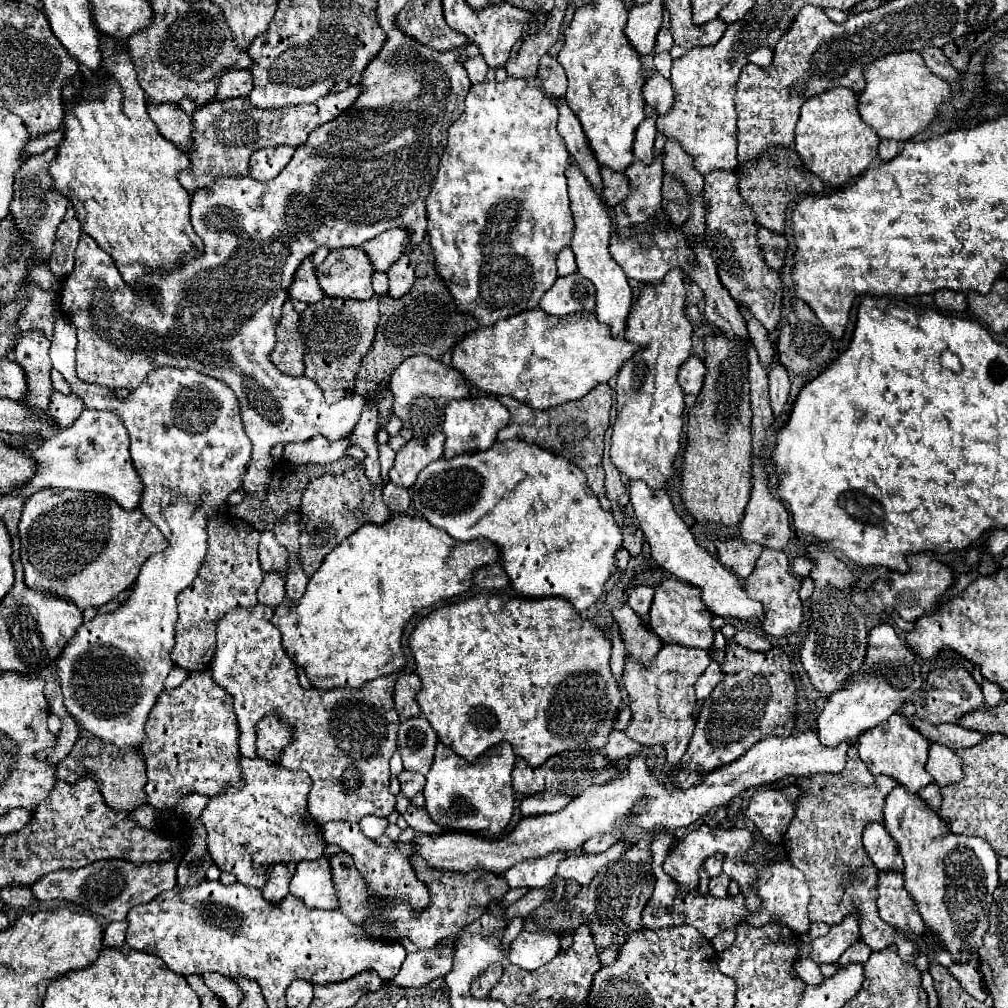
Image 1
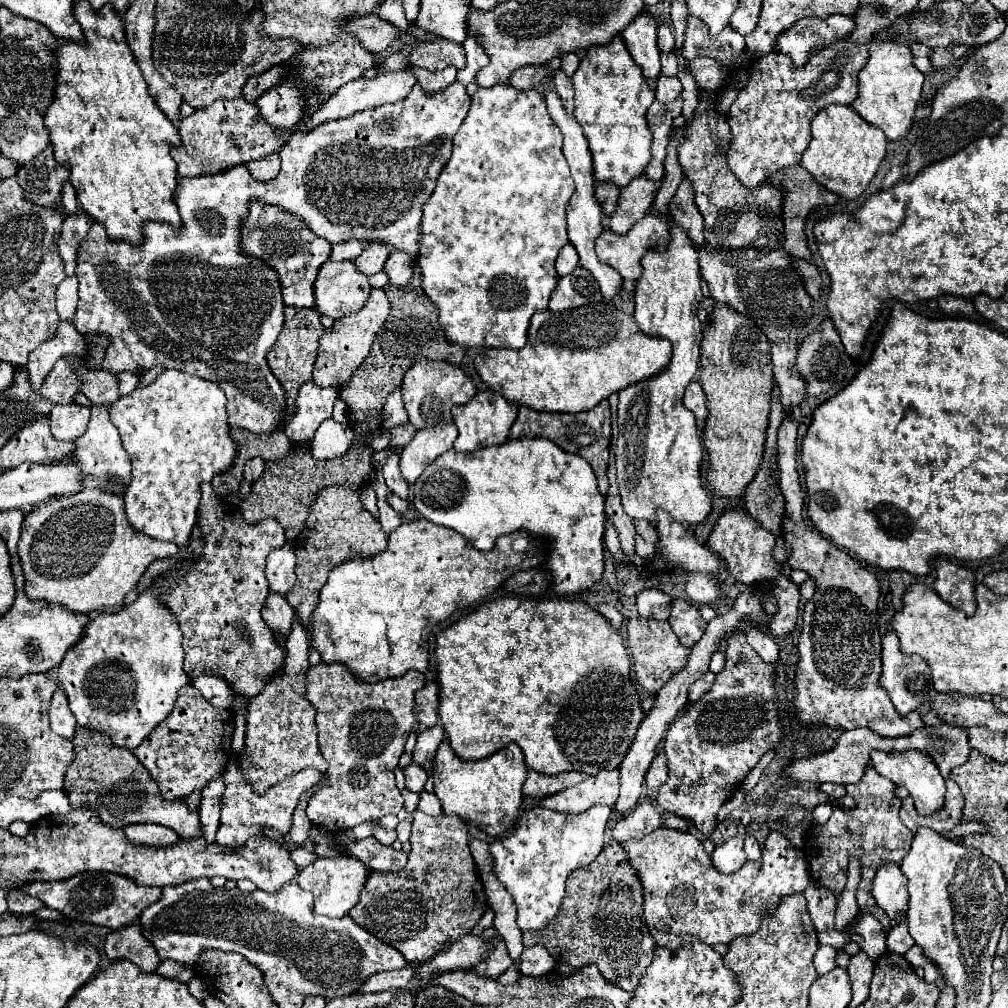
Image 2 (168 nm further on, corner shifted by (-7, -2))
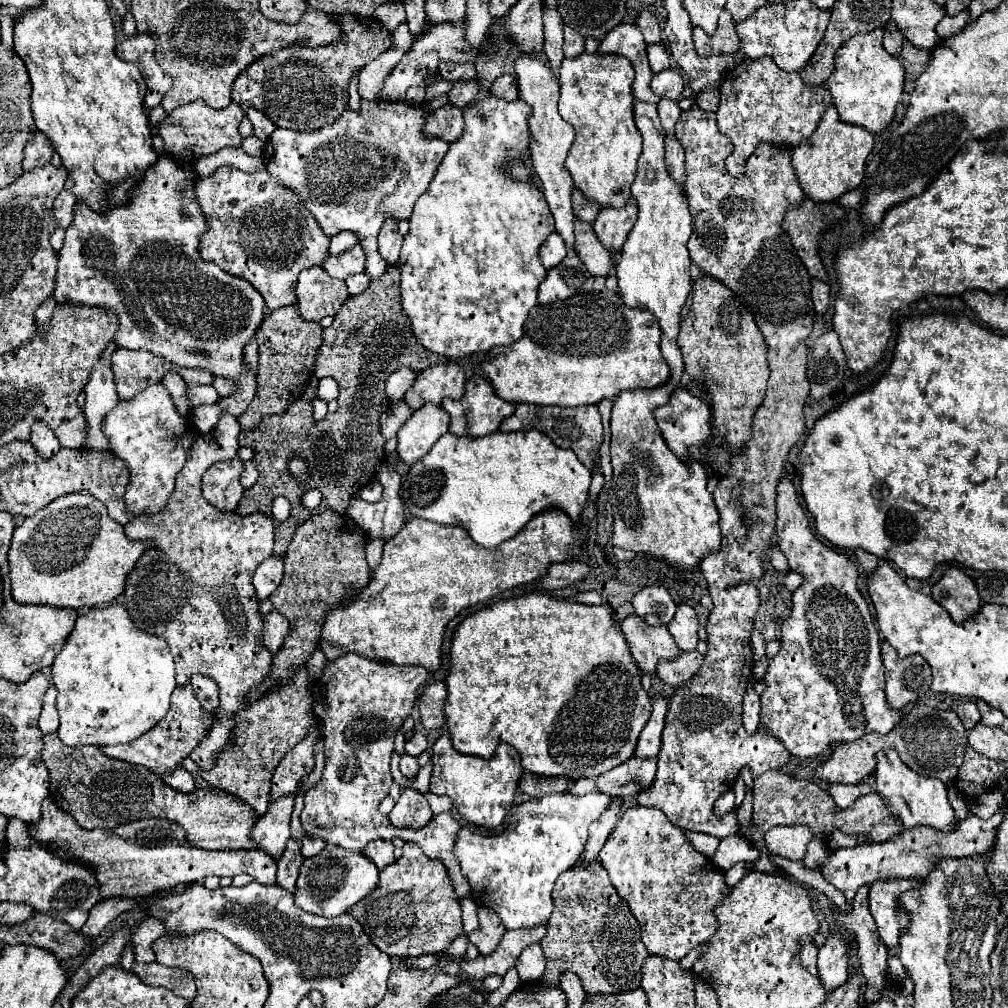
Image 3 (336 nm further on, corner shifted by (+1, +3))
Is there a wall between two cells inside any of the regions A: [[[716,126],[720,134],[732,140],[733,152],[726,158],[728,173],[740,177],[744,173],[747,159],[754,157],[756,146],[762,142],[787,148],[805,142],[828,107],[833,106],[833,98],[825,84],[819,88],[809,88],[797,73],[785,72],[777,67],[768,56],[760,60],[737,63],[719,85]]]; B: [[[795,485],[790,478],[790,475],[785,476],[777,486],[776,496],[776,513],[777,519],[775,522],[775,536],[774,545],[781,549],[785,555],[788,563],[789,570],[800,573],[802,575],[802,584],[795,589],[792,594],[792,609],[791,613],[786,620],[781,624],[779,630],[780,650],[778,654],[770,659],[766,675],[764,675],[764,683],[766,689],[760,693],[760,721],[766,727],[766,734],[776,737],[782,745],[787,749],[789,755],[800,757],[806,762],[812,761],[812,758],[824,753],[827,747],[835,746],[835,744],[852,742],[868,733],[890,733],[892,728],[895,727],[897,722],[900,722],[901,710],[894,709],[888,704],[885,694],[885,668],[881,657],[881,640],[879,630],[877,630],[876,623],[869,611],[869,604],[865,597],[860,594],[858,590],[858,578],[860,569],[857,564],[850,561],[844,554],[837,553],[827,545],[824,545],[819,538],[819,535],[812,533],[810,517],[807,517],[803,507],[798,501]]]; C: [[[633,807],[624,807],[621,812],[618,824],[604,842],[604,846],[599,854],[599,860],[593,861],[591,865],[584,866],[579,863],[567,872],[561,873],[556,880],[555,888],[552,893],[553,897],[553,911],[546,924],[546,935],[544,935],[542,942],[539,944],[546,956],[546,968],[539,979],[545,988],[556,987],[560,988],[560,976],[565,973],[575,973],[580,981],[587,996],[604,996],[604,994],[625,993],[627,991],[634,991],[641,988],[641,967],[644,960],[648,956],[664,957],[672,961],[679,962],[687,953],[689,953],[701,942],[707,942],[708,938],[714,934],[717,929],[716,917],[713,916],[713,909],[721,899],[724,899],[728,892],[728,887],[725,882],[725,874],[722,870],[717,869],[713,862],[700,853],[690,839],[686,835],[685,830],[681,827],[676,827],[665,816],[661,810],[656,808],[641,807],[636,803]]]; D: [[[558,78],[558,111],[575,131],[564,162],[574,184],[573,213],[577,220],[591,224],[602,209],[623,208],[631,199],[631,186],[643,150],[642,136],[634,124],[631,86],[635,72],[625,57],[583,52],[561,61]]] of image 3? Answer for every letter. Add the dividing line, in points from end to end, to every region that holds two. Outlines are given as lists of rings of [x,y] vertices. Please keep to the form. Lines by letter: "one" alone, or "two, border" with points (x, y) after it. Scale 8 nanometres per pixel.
A: one
B: one
C: two, border (599, 859), (617, 895), (629, 908), (631, 915), (637, 922), (640, 940), (648, 955)
D: two, border (574, 188), (576, 187), (601, 209)

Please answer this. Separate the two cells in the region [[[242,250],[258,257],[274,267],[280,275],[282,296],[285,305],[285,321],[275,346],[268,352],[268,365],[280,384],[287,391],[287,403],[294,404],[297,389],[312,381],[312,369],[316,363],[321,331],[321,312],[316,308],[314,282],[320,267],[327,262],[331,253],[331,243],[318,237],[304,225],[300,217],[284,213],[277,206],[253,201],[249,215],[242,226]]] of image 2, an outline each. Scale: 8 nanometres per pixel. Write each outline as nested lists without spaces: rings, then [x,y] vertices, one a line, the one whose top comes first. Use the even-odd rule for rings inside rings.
[[[253,201],[249,215],[242,226],[242,250],[274,267],[280,275],[284,305],[298,308],[316,308],[314,282],[320,267],[327,262],[331,243],[318,237],[304,225],[300,217],[284,213],[277,206]]]
[[[285,305],[285,321],[282,332],[276,340],[275,346],[268,352],[268,365],[272,369],[280,384],[287,391],[287,403],[294,404],[297,389],[312,381],[312,369],[316,363],[321,331],[325,330],[320,322],[321,312],[317,308],[298,308]]]

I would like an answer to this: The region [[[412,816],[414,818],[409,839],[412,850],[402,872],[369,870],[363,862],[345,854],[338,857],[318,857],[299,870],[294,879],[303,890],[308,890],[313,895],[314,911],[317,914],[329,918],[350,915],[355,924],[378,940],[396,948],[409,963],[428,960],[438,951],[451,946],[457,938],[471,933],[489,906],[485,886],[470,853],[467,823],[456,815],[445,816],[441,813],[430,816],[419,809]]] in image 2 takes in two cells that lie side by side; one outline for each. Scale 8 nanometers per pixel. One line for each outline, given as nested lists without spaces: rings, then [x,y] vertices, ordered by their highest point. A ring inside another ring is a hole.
[[[419,809],[412,816],[414,818],[409,839],[412,850],[404,870],[399,873],[369,870],[366,882],[360,890],[358,903],[348,911],[355,924],[378,940],[396,948],[409,963],[428,960],[438,951],[451,946],[457,938],[471,933],[489,906],[485,886],[470,853],[467,823],[456,815],[445,816],[441,813],[430,816]]]
[[[345,854],[338,857],[316,858],[314,862],[299,870],[294,880],[303,890],[308,890],[313,895],[314,911],[317,914],[329,918],[343,918],[358,903],[360,890],[368,874],[369,868],[363,862]]]

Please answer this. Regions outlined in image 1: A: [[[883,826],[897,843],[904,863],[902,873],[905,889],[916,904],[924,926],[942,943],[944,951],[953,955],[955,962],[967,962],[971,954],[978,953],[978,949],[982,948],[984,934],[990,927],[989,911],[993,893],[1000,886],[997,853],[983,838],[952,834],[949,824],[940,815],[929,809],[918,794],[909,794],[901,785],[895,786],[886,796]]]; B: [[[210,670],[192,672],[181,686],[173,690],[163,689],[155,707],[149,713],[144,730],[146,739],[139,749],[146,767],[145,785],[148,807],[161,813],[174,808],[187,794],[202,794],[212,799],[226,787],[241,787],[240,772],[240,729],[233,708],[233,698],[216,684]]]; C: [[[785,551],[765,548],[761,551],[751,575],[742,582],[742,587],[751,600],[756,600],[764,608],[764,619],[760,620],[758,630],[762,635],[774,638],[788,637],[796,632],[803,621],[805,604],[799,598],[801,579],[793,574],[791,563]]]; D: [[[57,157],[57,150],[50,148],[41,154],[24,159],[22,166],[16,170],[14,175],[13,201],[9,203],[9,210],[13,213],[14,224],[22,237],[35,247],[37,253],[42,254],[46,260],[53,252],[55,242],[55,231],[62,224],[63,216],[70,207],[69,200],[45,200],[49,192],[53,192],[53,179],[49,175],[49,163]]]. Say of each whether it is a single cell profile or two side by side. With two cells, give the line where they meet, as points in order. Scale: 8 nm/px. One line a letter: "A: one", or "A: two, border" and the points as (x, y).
A: one
B: one
C: one
D: one

